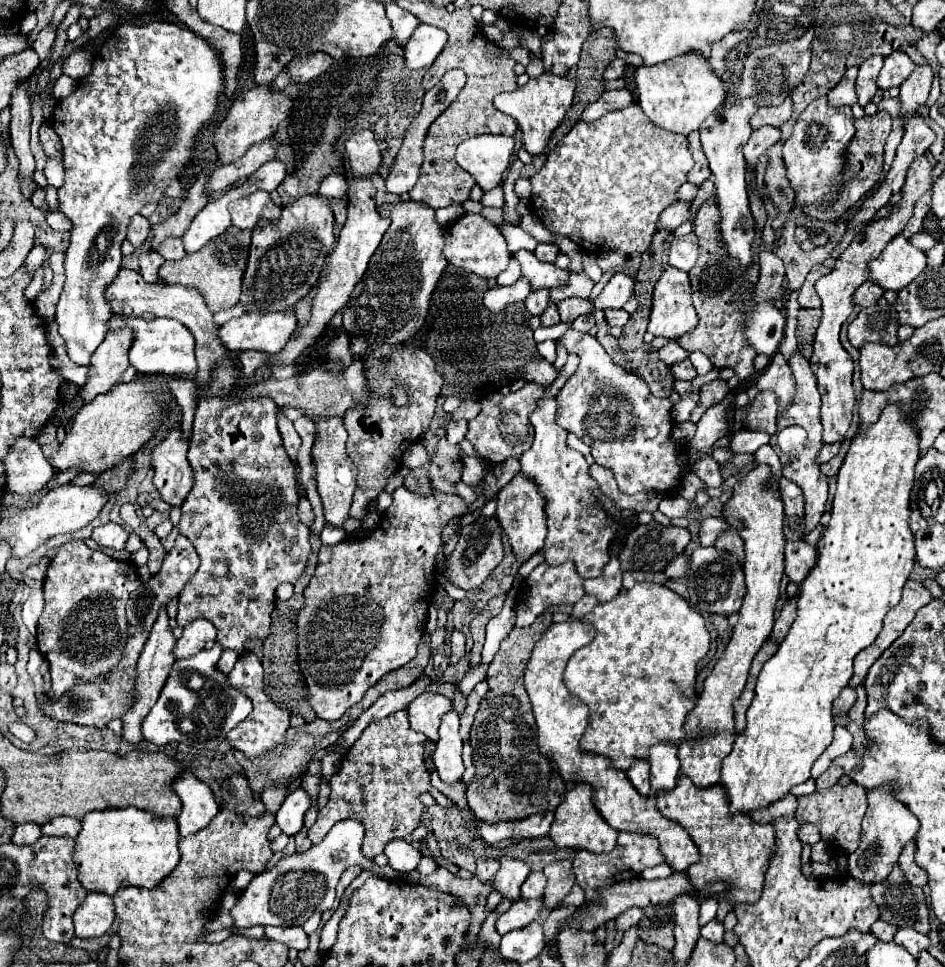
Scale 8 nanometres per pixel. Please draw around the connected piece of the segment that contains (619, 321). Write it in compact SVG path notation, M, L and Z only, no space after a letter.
M604 310L604 318L606 318L606 322L608 322L608 326L624 326L626 322L628 322L628 318L630 318L630 314L626 312L626 310Z

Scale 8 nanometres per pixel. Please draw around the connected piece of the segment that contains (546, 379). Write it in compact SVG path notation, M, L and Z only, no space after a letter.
M532 360L524 366L524 380L534 380L540 386L546 386L556 380L556 370L546 360Z

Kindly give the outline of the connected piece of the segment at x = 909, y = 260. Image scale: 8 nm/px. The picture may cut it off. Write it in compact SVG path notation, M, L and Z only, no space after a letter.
M898 234L868 268L872 282L880 284L884 290L898 292L926 268L926 254Z

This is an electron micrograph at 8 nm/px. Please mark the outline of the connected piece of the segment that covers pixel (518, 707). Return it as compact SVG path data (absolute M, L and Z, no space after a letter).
M544 612L528 628L514 628L502 640L488 668L490 690L480 702L476 720L470 730L474 748L476 776L468 786L468 806L478 820L502 822L522 820L536 812L554 812L564 800L564 794L544 794L552 784L552 766L538 750L538 730L532 716L530 698L524 688L524 668L532 648L552 626L552 614Z

